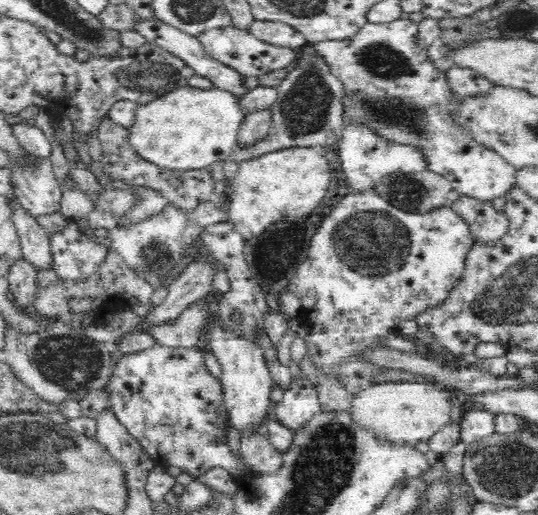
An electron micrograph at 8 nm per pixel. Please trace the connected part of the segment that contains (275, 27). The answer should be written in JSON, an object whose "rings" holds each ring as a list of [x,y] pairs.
{"rings":[[[254,19],[247,31],[260,39],[273,45],[289,46],[293,49],[301,48],[307,41],[302,33],[283,22],[260,21]]]}

